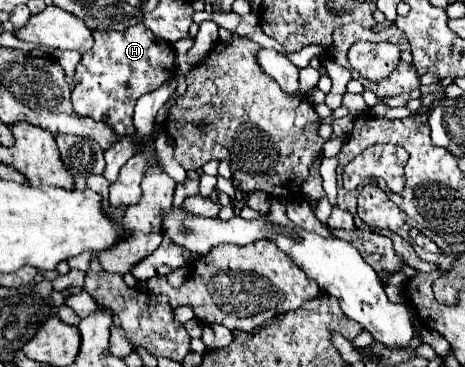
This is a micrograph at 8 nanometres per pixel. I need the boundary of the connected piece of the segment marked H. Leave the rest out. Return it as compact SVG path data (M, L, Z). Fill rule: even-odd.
M142 23L116 33L116 31L96 31L94 47L82 55L82 61L76 67L76 87L72 91L74 111L82 117L92 117L110 125L118 135L132 135L132 113L134 103L174 79L178 71L176 51L164 39L158 39Z

